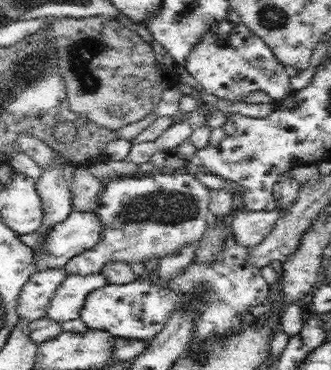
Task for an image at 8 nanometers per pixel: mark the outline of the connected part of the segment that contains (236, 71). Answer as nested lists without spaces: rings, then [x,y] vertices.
[[[218,19],[218,23],[210,23],[210,29],[206,32],[202,40],[194,45],[190,55],[186,55],[184,67],[207,93],[212,93],[221,100],[244,102],[244,97],[250,95],[252,91],[265,91],[275,101],[281,100],[292,91],[290,77],[284,70],[285,65],[274,55],[271,47],[266,45],[266,42],[256,36],[242,21],[234,24],[226,19]]]

